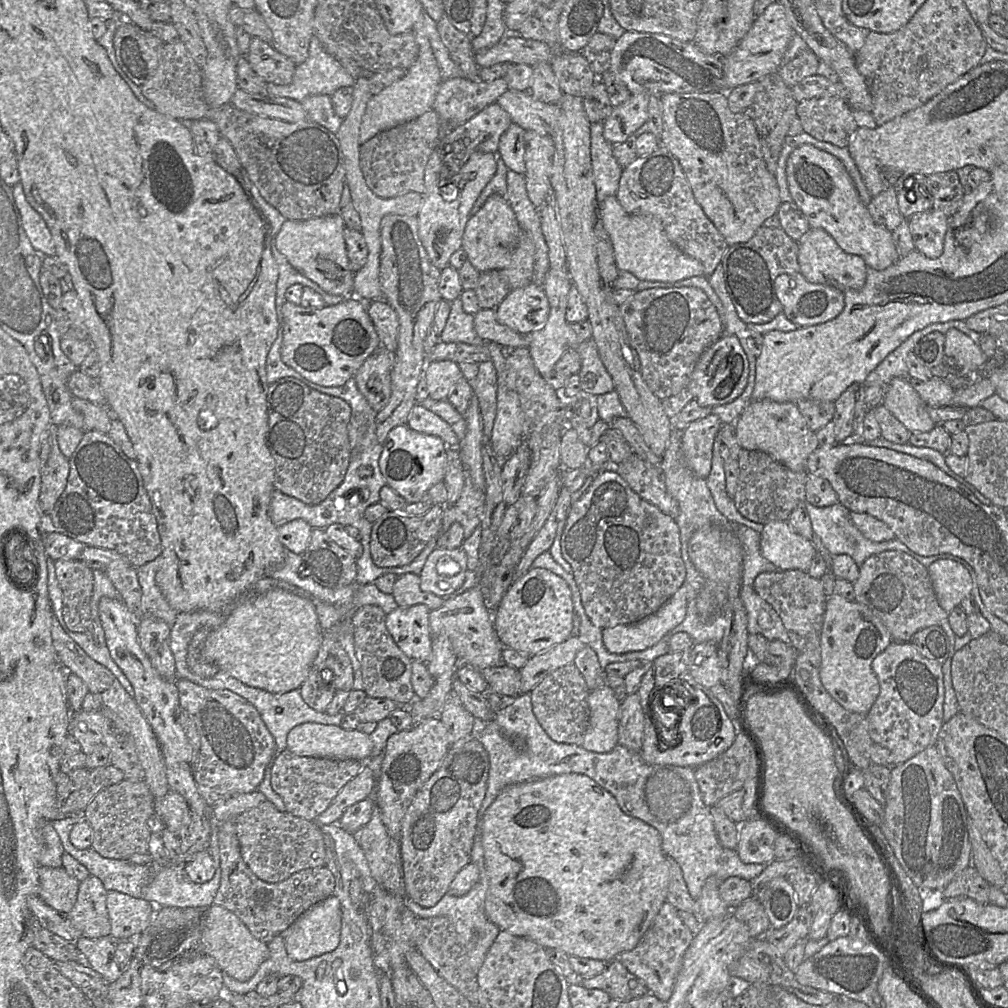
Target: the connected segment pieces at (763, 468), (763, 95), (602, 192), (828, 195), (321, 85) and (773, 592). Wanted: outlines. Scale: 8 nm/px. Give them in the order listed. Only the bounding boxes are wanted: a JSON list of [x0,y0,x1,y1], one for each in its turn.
[[733,449,807,524],[743,71,798,178],[591,122,623,198],[786,145,900,270],[265,35,356,102],[753,570,827,652]]

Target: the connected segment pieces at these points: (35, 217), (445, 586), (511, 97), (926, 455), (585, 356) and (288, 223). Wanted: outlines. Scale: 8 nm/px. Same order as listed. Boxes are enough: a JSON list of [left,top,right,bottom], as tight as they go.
[[12,181,55,255],[419,548,467,597],[495,89,559,136],[865,437,991,505],[576,339,614,396],[275,213,356,296]]

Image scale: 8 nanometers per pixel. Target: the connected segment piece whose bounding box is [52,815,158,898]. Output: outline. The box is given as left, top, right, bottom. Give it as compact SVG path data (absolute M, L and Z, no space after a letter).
M71 815L52 821L52 825L60 837L64 851L85 866L90 875L99 878L107 891L117 891L135 898L141 898L142 889L151 881L158 866L155 864L138 865L129 860L105 858L92 847L85 849L75 848L70 841L70 833L74 825L79 822L81 818L83 818L82 815Z

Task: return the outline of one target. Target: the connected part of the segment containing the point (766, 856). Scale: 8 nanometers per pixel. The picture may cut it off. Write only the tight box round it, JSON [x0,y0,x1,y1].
[736,818,775,864]

